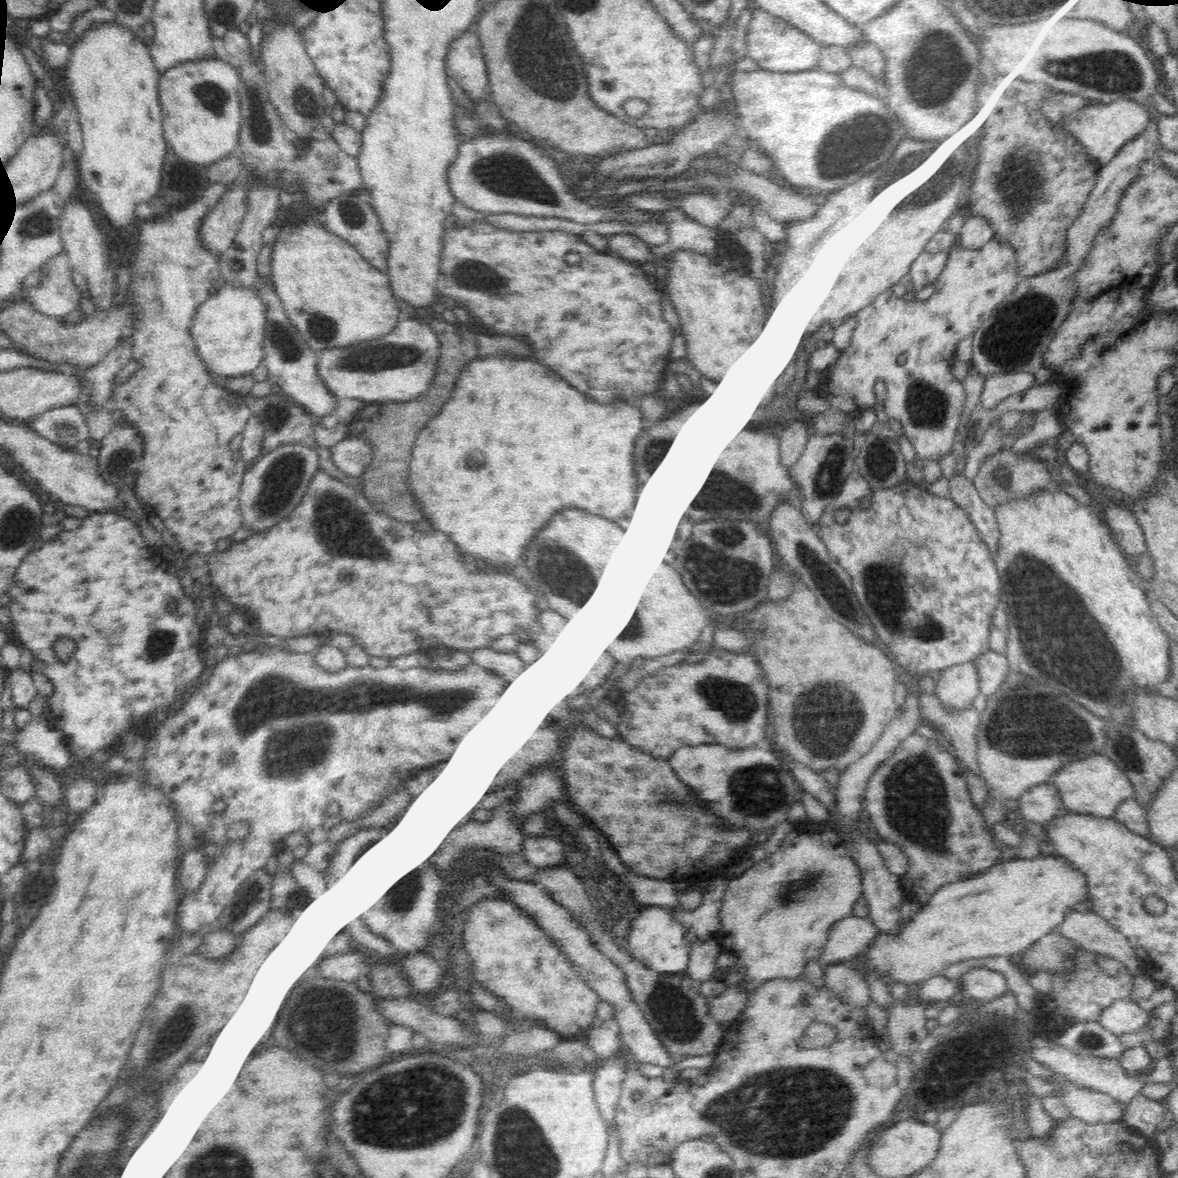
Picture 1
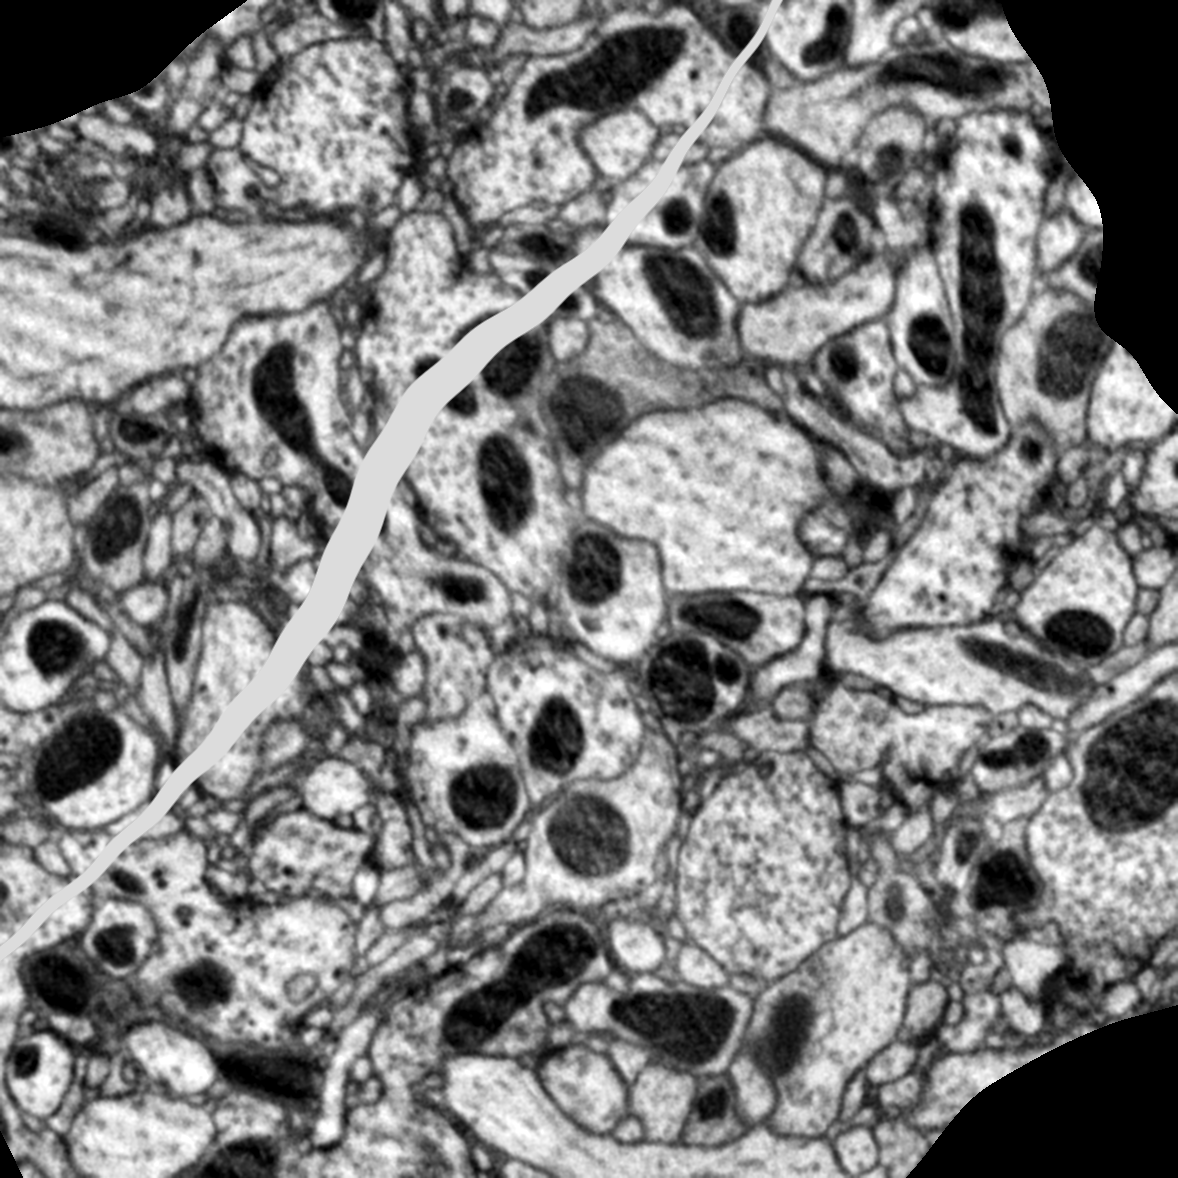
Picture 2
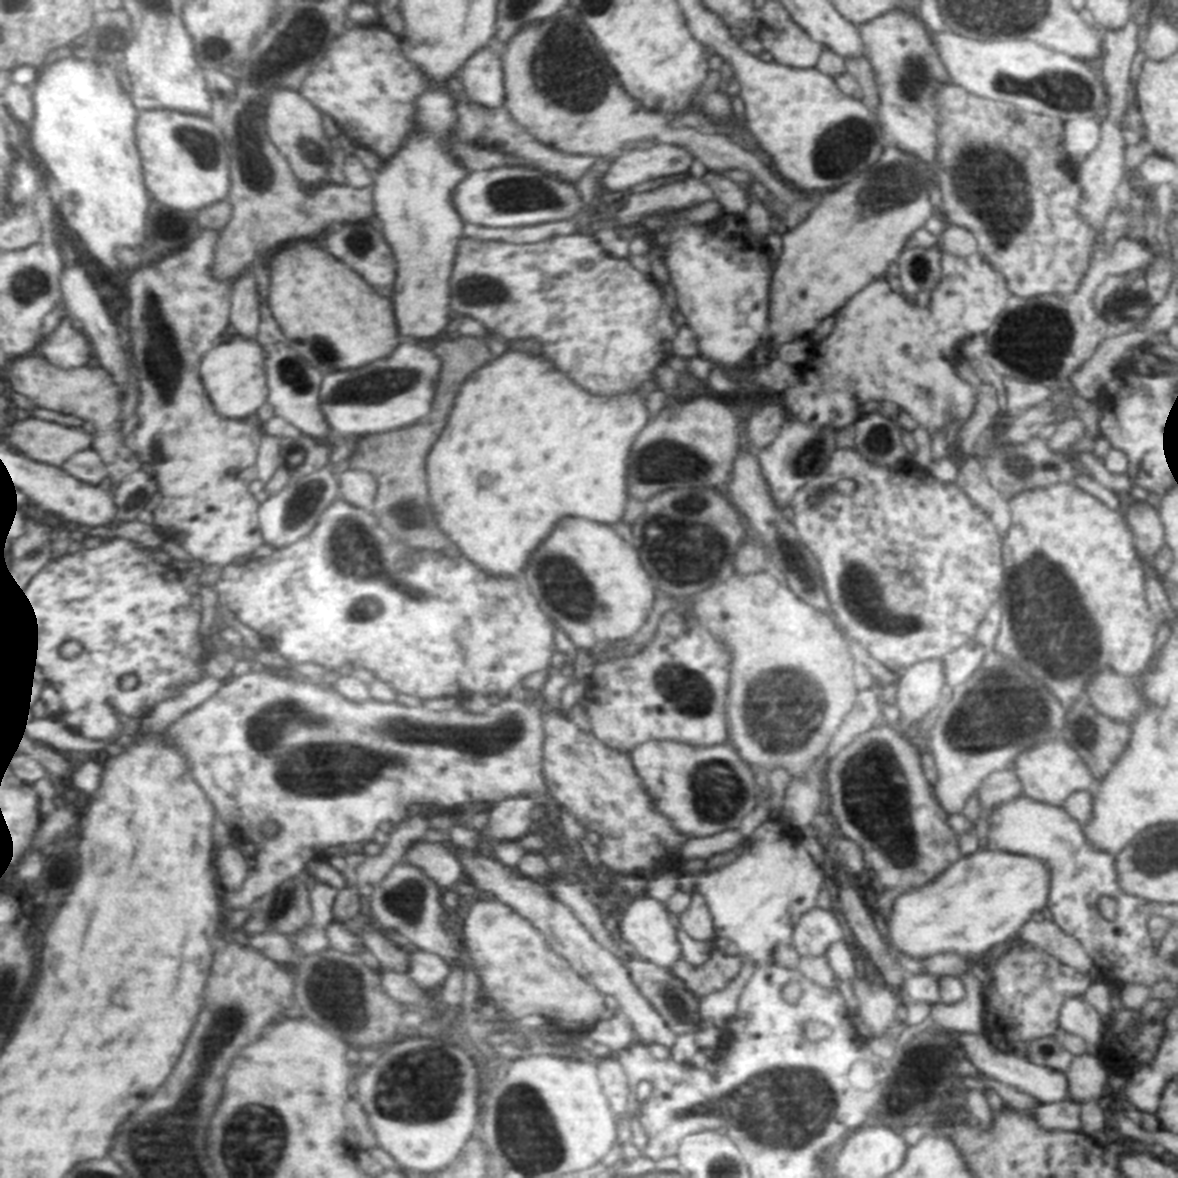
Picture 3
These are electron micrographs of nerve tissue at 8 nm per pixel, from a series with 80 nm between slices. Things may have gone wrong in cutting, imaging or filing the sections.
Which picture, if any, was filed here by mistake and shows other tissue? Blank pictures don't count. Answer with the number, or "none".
none

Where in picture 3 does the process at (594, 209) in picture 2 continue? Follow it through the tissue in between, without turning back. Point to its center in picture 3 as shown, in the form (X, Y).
(269, 454)

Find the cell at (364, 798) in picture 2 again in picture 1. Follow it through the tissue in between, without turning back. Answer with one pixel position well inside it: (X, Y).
(655, 939)

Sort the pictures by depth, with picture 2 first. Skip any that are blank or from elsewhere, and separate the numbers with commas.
2, 3, 1

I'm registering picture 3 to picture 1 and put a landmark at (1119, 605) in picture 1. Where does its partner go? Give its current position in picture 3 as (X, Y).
(1123, 603)

